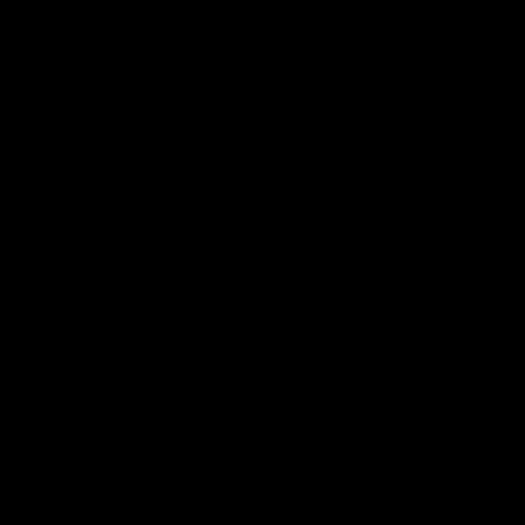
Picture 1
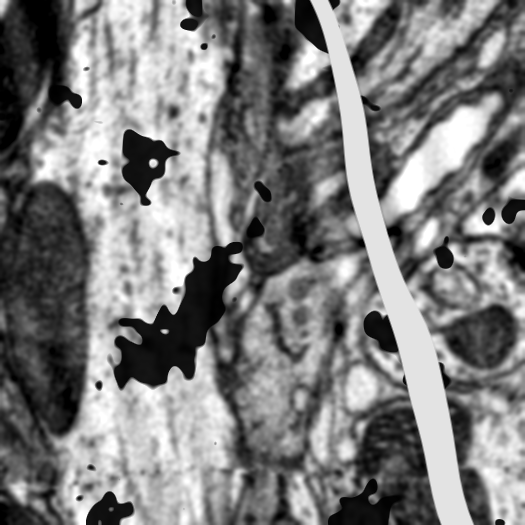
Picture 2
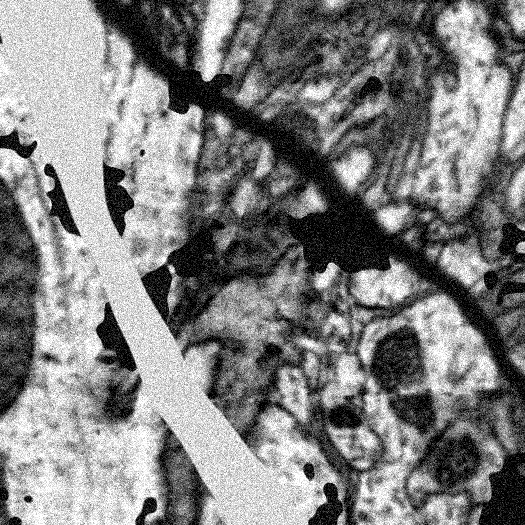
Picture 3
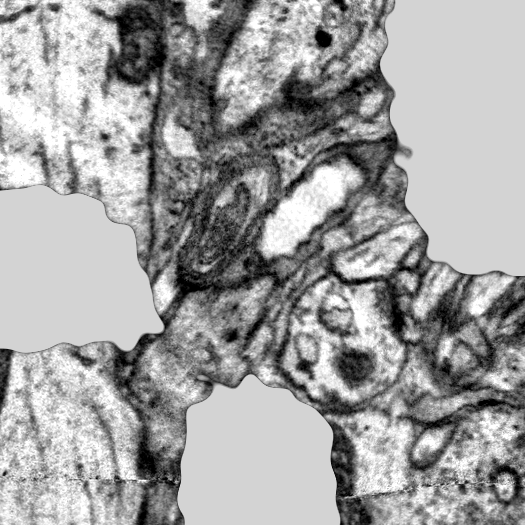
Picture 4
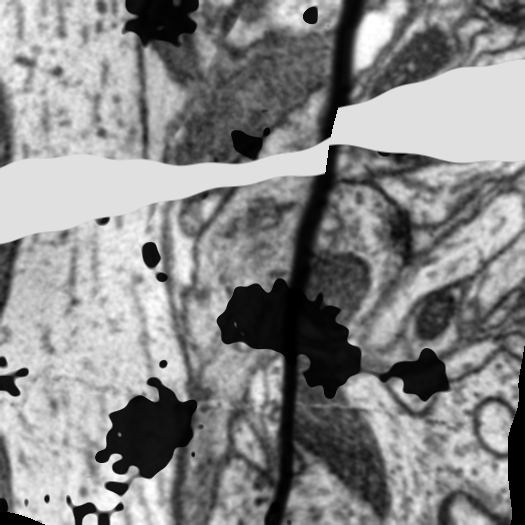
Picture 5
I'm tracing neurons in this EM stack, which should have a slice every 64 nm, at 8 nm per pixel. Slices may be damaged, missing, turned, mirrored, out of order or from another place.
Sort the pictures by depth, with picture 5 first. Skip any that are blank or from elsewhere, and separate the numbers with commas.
5, 2, 4, 3

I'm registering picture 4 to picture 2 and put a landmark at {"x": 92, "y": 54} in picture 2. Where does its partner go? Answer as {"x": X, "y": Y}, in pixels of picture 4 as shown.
{"x": 6, "y": 60}

